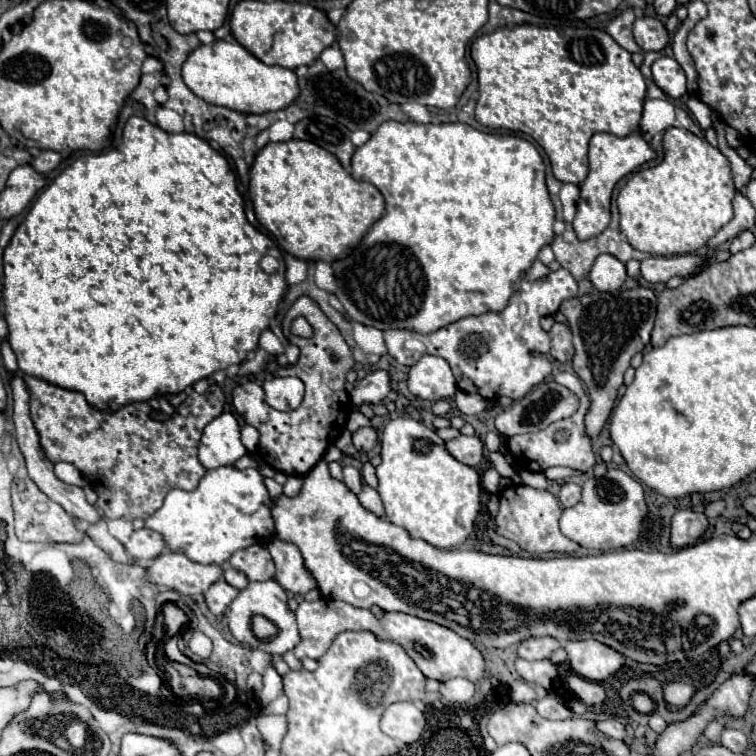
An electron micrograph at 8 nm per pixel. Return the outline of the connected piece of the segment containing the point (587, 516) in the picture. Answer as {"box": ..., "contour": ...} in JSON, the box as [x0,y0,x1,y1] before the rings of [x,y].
{"box":[561,468,647,552],"contour":[[[621,468],[607,470],[601,478],[589,478],[583,484],[583,498],[577,506],[565,508],[561,516],[561,532],[583,548],[595,548],[601,552],[617,550],[633,544],[639,538],[641,522],[647,516],[647,502],[643,486]]]}

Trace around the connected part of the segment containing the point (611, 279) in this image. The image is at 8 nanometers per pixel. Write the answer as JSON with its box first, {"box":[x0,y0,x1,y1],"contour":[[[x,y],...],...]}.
{"box":[589,256,627,292],"contour":[[[599,256],[589,272],[589,280],[591,284],[601,290],[601,292],[611,292],[611,290],[619,290],[623,286],[623,282],[627,280],[625,274],[625,264],[621,264],[617,258],[613,256]]]}

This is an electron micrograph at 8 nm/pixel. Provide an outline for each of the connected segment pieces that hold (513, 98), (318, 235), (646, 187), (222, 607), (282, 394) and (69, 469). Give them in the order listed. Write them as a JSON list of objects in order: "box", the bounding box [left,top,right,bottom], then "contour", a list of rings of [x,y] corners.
[{"box":[470,24,645,184],"contour":[[[521,24],[513,30],[499,28],[491,34],[479,36],[471,43],[470,52],[477,64],[479,100],[475,116],[479,124],[531,136],[549,156],[553,176],[561,182],[583,184],[589,170],[587,144],[593,134],[609,132],[615,136],[627,136],[639,128],[645,102],[643,74],[633,64],[631,54],[603,30],[577,28],[571,32],[571,38],[565,38],[555,28]]]},{"box":[249,138,385,264],"contour":[[[295,138],[287,142],[267,144],[263,150],[257,152],[251,166],[249,194],[255,206],[257,220],[275,236],[279,248],[305,262],[323,260],[333,264],[335,260],[345,258],[363,240],[367,230],[385,214],[385,198],[373,184],[355,180],[341,166],[341,162],[331,156],[331,152],[319,148],[317,144]]]},{"box":[617,128,735,256],"contour":[[[669,128],[663,138],[665,160],[633,174],[617,196],[621,232],[627,242],[647,254],[673,256],[697,252],[733,218],[735,184],[729,160],[705,138],[685,128]]]},{"box":[205,580,239,616],"contour":[[[219,580],[215,582],[207,592],[205,592],[205,600],[207,600],[207,606],[209,610],[215,614],[215,616],[223,616],[227,606],[235,600],[235,596],[239,596],[239,590],[229,586],[225,580]]]},{"box":[263,378,305,412],"contour":[[[267,378],[263,384],[265,390],[265,402],[279,410],[279,412],[291,412],[299,408],[303,400],[305,386],[299,378]]]},{"box":[55,462,87,486],"contour":[[[55,462],[55,476],[65,484],[75,484],[75,486],[87,484],[87,480],[81,476],[81,472],[69,462]]]}]

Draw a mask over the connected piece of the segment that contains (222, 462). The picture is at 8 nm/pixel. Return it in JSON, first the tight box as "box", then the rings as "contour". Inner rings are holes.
{"box":[199,412,247,468],"contour":[[[225,412],[207,424],[199,442],[199,462],[207,468],[233,466],[247,454],[239,438],[239,424],[233,414]]]}

